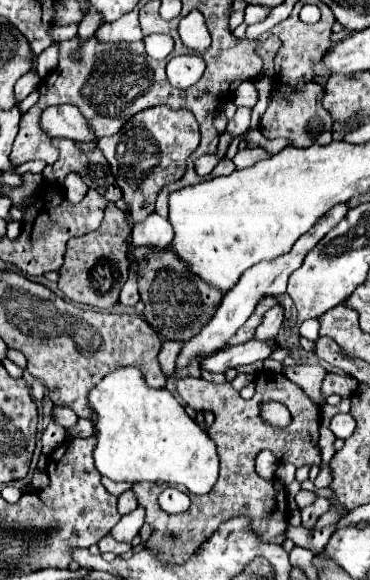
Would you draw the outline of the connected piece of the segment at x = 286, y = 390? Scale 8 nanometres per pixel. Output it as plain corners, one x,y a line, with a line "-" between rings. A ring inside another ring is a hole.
262,370
256,374
254,382
256,382
254,398
244,400
229,382
212,384
212,382
204,382
202,378
178,380
178,394
184,400
188,400
192,408
214,412
214,424
208,428
208,434
216,442
216,448
218,448
220,478
210,490
210,494
204,494
204,496
192,494
190,496
192,506
180,514
168,514
158,506
158,496
165,489
162,485
152,484
152,482
136,482
132,486
132,492
138,498
138,504
146,510
146,522
154,528
154,534
150,536
146,546
158,550
160,560
174,562
174,564
186,562
190,554
196,552
196,548
218,530
220,524
230,520
230,516
250,516
250,524
262,540
278,542
278,544
284,542
284,532
288,528
286,511
289,518
285,486
273,479
268,481
273,483
273,491
266,492
266,480
262,480
256,474
254,460
258,452
270,450
278,460
290,462
296,468
306,466
306,464
320,464
322,462
322,452
318,446
320,406
310,396
306,396
298,384
288,380
284,374
-
264,400
278,400
286,404
294,416
292,424
284,430
272,430
268,424
264,424
260,418
260,402
-
172,534
176,536
174,540
172,540

